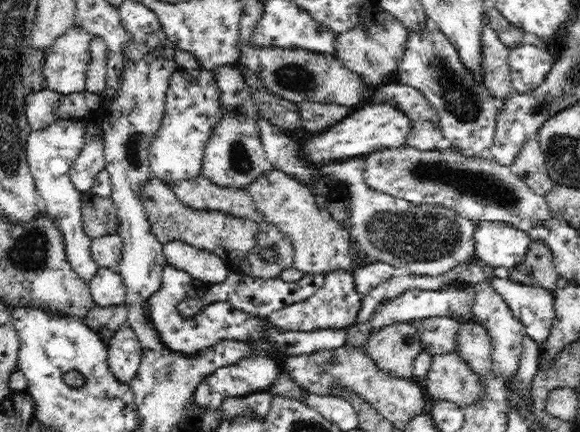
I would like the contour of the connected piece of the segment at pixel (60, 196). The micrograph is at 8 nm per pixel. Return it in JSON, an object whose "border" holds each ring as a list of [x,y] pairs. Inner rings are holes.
{"border":[[[81,120],[60,121],[51,123],[51,126],[44,127],[43,130],[31,132],[26,141],[29,171],[33,175],[43,211],[57,219],[66,241],[68,262],[79,279],[86,282],[98,274],[100,267],[95,263],[91,253],[92,237],[83,230],[82,200],[84,195],[72,184],[70,171],[87,142],[87,136],[88,129],[85,122]]]}

